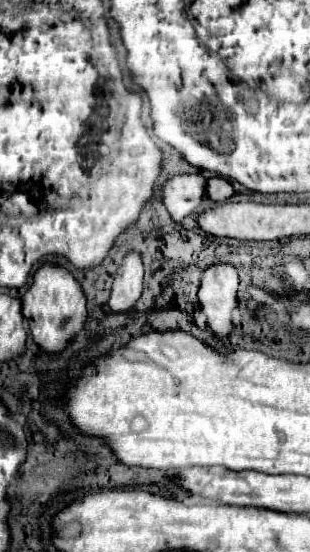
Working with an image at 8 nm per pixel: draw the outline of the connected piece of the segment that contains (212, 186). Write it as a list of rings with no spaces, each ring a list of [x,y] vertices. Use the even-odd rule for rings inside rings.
[[[219,176],[207,180],[207,196],[209,196],[213,202],[219,202],[219,204],[221,204],[221,202],[227,202],[227,200],[231,200],[235,194],[237,194],[237,192],[233,190],[233,184],[231,184],[229,180],[219,178]]]

